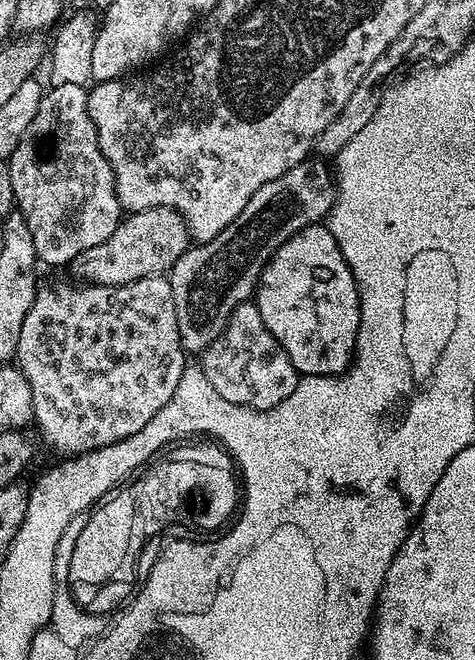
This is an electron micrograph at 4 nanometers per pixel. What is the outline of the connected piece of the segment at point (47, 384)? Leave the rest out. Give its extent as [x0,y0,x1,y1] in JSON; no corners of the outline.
[14,275,186,458]

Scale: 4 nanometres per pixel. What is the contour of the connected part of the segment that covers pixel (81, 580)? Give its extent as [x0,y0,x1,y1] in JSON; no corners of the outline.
[68,470,170,614]

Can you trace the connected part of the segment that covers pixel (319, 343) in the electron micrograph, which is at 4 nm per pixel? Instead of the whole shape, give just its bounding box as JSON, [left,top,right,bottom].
[254,223,360,376]

